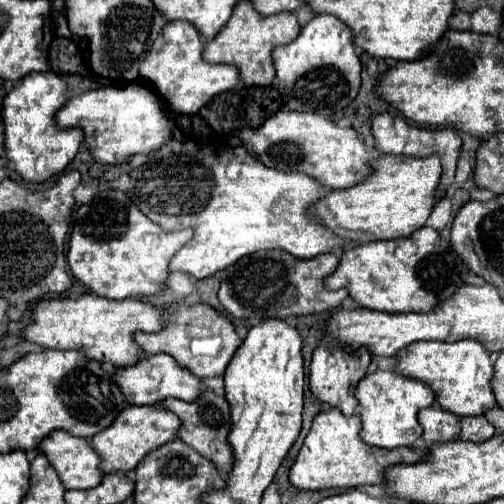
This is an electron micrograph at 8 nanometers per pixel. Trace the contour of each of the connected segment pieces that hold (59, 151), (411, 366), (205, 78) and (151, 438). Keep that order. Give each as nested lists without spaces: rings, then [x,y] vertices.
[[[52,71],[30,73],[22,77],[16,87],[2,101],[6,155],[22,179],[42,183],[56,173],[62,173],[74,159],[84,141],[80,127],[60,129],[56,125],[56,111],[68,101],[68,85]]]
[[[418,341],[398,351],[396,361],[398,371],[428,383],[436,393],[438,405],[446,407],[446,411],[452,411],[456,415],[480,415],[496,407],[492,389],[494,363],[490,359],[490,353],[478,341]]]
[[[170,21],[162,35],[154,41],[150,55],[144,59],[140,67],[140,75],[150,79],[168,109],[178,113],[196,113],[204,107],[214,95],[230,91],[240,81],[240,73],[234,65],[228,63],[208,63],[202,59],[204,37],[200,31],[188,21]]]
[[[130,405],[126,407],[118,419],[104,431],[100,431],[98,435],[94,435],[92,447],[96,447],[96,451],[102,457],[102,471],[104,473],[112,473],[112,471],[134,471],[136,465],[154,449],[166,445],[166,441],[172,441],[178,431],[182,427],[182,421],[168,409],[162,407],[138,407],[138,405]]]

